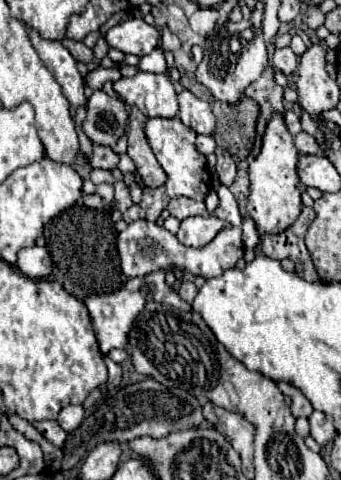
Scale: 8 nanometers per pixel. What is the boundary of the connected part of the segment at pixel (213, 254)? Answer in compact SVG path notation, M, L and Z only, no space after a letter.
M211 174L212 183L217 183L217 196L219 196L219 206L213 210L213 216L219 216L221 220L227 220L231 226L221 230L215 240L211 240L207 246L203 248L187 248L183 246L171 232L167 232L163 226L157 226L153 222L147 220L137 220L131 222L127 226L127 230L123 230L117 238L117 252L119 252L119 260L121 260L121 270L126 277L134 278L145 276L153 270L163 270L167 266L177 266L189 274L197 274L203 278L213 278L213 276L221 276L225 270L235 268L237 260L243 258L243 242L241 242L241 214L237 210L237 200L235 196L229 192L227 186L223 186L219 182L217 175Z

